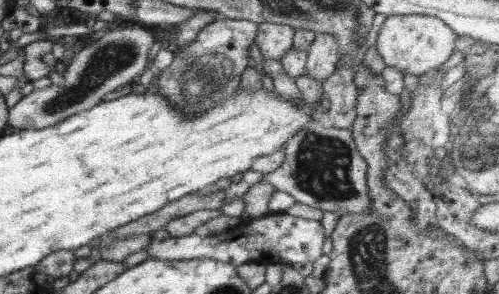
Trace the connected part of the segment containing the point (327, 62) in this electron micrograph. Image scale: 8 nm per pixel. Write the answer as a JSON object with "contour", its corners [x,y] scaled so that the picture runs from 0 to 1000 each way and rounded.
{"contour":[[[631,116],[623,163],[615,173],[611,252],[617,269],[649,289],[649,276],[671,248],[681,197],[679,167],[677,136],[665,116]]]}

